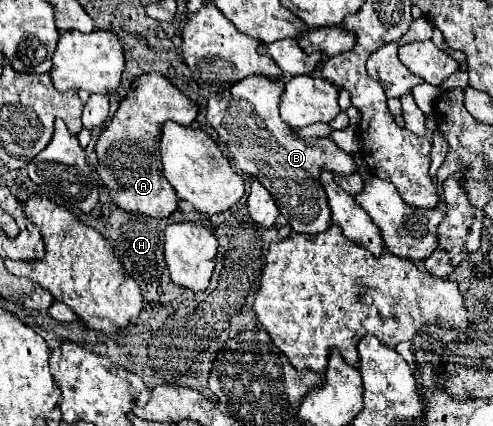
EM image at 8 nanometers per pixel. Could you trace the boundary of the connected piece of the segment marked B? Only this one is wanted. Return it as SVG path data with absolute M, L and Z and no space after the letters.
M243 78L243 82L237 82L221 94L209 96L207 122L227 146L235 166L243 174L259 178L271 192L289 226L301 234L319 234L331 226L331 212L319 184L319 170L325 168L347 176L357 172L357 166L331 138L301 138L283 122L279 114L279 96L283 88L283 78L279 78L279 82L275 82L275 78Z

